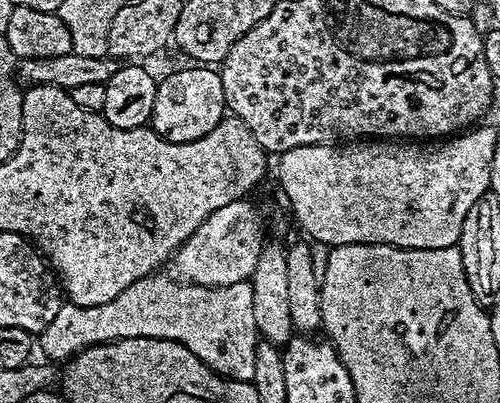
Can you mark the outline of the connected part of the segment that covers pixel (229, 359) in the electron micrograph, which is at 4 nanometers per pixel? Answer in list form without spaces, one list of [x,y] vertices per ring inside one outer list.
[[[153,275],[151,277],[143,277],[141,281],[134,282],[130,287],[126,287],[126,291],[119,293],[114,299],[110,299],[110,303],[106,303],[97,309],[77,309],[75,307],[62,307],[58,311],[58,315],[54,315],[51,323],[38,334],[38,349],[45,353],[47,360],[52,363],[67,362],[69,359],[81,353],[85,347],[90,345],[102,345],[110,341],[121,341],[122,339],[130,339],[131,337],[145,337],[146,339],[162,339],[163,341],[176,341],[180,345],[184,345],[190,352],[195,355],[203,365],[207,365],[213,373],[233,381],[251,382],[253,375],[252,359],[254,356],[254,338],[253,330],[250,328],[252,324],[252,307],[249,298],[246,296],[245,290],[240,285],[227,285],[226,287],[218,287],[217,289],[207,287],[205,285],[190,285],[181,283],[179,280],[171,279],[167,281],[161,275]]]

